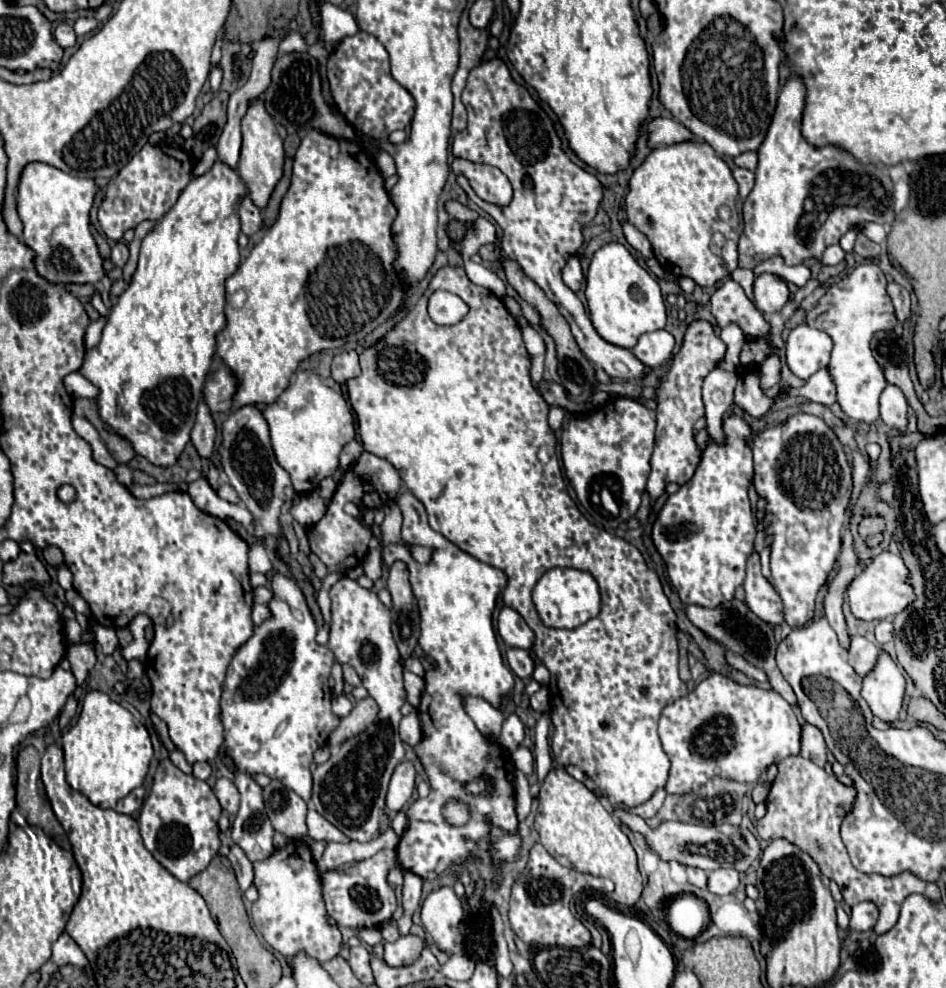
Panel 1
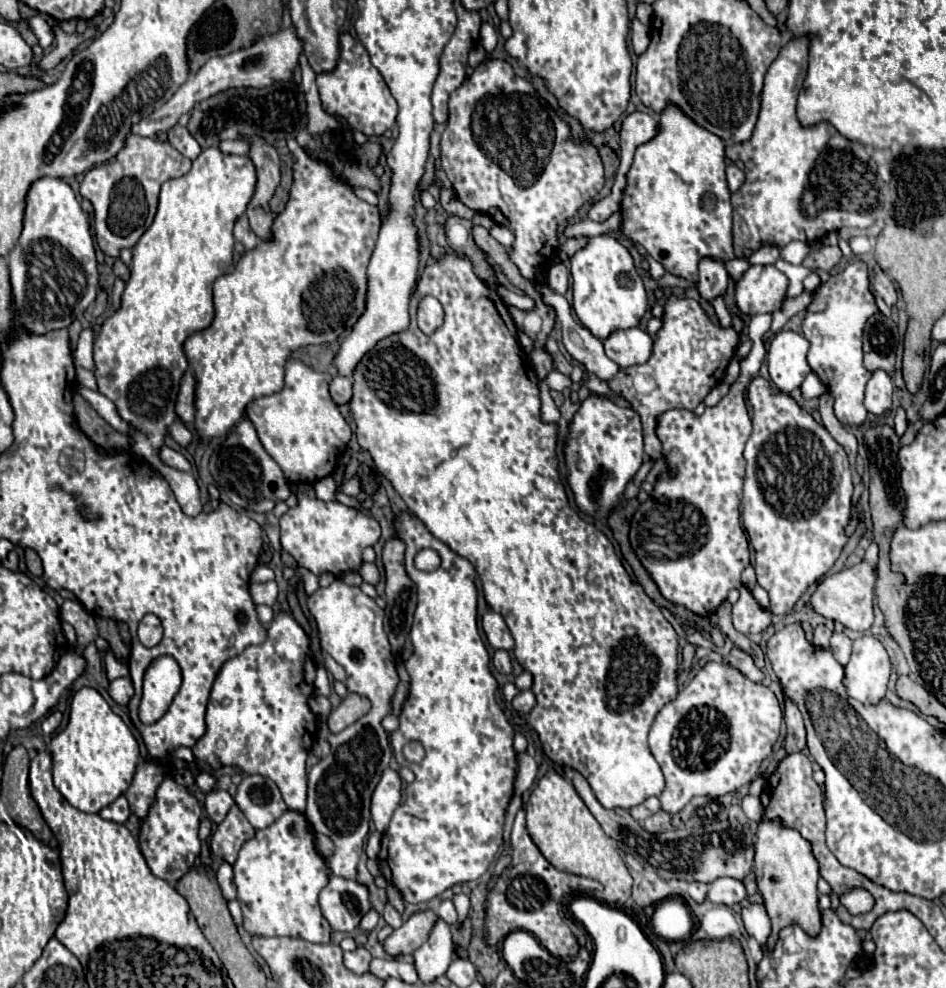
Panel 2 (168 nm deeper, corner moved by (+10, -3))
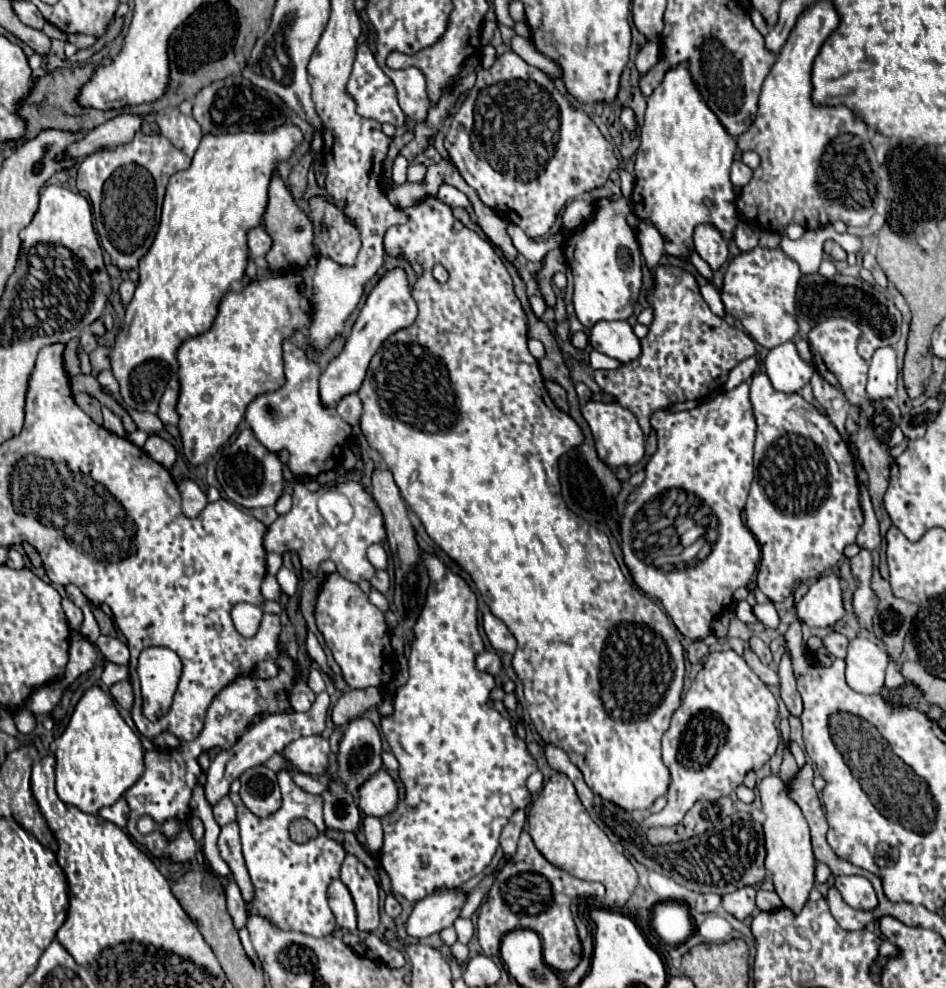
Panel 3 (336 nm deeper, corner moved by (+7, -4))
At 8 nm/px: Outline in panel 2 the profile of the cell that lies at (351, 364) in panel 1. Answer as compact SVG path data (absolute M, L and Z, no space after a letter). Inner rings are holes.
M333 374L329 390L331 390L331 398L337 404L347 404L351 400L351 378L341 376L341 374Z

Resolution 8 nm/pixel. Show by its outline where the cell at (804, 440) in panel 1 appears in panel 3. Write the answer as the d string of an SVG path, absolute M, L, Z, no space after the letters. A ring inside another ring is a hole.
M754 373L752 381L750 381L750 399L754 405L754 417L758 421L758 431L756 431L756 445L754 445L754 481L752 481L744 511L746 511L746 525L754 533L756 541L760 543L760 551L762 551L762 559L760 559L760 567L758 567L758 579L756 579L758 589L770 601L776 603L776 601L784 601L788 595L792 595L796 581L802 581L804 577L820 577L822 573L828 573L832 567L836 567L836 563L842 557L844 547L856 541L856 533L864 523L864 515L862 515L862 507L860 507L860 489L858 489L858 479L856 479L856 469L854 469L854 457L852 457L846 441L836 431L836 427L832 427L830 419L824 413L820 413L812 403L804 401L802 395L776 391L766 373Z

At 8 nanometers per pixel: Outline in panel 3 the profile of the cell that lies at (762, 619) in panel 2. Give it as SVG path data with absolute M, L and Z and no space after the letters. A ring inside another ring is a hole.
M740 601L738 605L736 605L736 617L740 619L740 621L744 621L744 623L756 623L758 619L754 617L754 613L752 613L752 607L746 603L746 601Z

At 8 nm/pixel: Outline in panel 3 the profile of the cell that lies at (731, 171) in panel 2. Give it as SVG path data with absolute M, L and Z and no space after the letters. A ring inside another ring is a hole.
M736 159L734 163L732 163L732 183L734 185L740 185L740 187L744 187L750 179L752 179L752 169L748 167L748 165L744 165L740 159Z

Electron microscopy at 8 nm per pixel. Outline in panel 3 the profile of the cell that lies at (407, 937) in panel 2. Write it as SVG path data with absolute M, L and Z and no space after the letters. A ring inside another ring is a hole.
M436 889L436 891L432 891L432 895L426 895L422 901L418 901L414 905L414 911L406 921L408 935L422 939L422 937L428 937L432 933L440 933L444 927L450 927L456 921L464 903L466 903L466 893L460 889Z

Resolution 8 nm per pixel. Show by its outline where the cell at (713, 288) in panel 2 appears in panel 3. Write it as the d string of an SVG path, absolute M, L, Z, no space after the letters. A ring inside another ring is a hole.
M704 223L704 225L696 227L694 249L712 269L718 269L720 265L724 265L728 261L728 243L720 235L720 231L716 231L716 227L712 227L712 223Z

